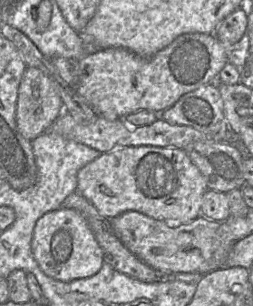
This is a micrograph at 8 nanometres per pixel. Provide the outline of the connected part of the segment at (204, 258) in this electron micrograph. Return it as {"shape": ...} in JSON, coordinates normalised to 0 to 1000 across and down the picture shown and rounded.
{"shape":[[[502,690],[435,716],[435,735],[478,794],[542,843],[644,902],[700,892],[822,895],[889,869],[929,791],[881,788],[862,765],[874,725],[783,706],[771,719],[672,745],[640,719],[538,690]]]}

